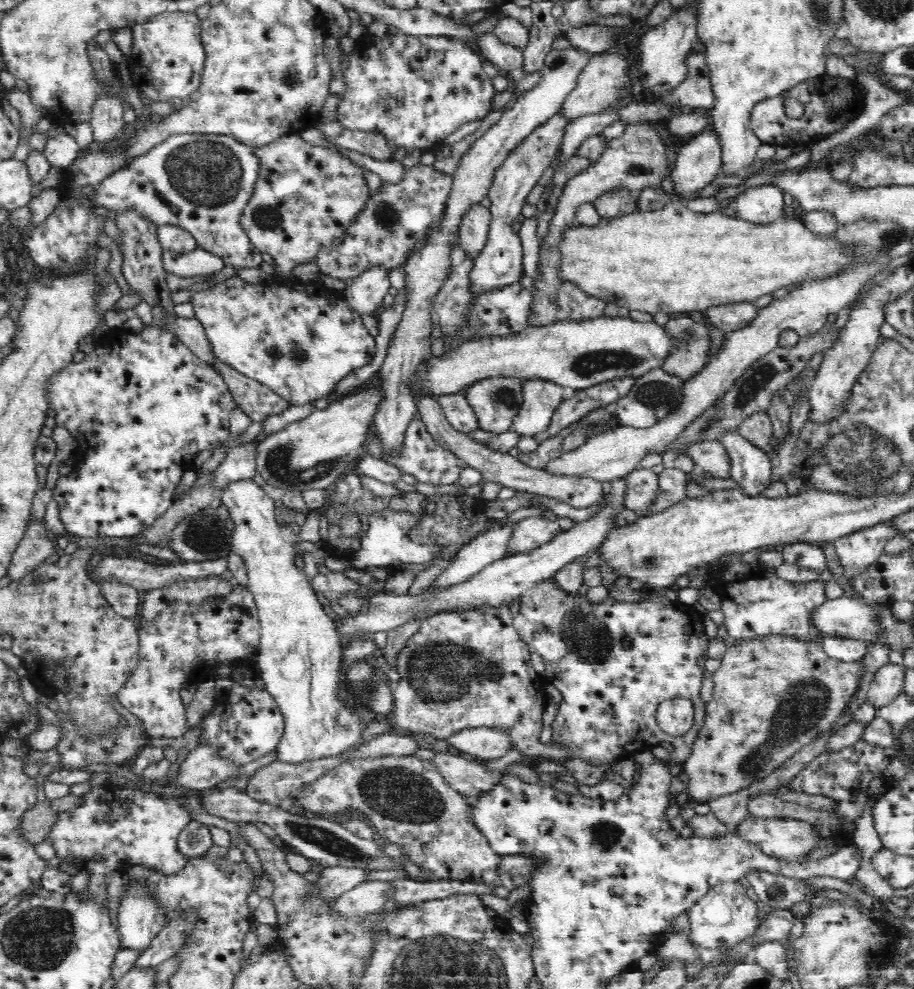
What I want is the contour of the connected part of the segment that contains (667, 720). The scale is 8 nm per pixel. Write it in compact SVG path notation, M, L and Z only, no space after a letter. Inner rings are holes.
M672 698L658 704L656 720L659 727L669 735L688 737L693 728L695 708L687 698Z

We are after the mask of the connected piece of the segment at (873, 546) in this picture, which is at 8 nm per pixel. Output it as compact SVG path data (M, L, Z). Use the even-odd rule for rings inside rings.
M878 523L836 539L835 545L844 583L848 583L856 591L853 584L855 576L867 571L868 566L874 564L883 555L882 550L886 542L896 534L898 531L894 527L888 527L886 523Z

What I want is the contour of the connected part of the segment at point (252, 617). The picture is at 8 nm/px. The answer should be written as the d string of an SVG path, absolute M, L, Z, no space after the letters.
M234 584L230 594L204 598L204 602L198 604L199 606L181 600L169 601L168 605L156 619L146 621L142 618L138 621L138 664L116 694L117 702L142 720L147 735L158 738L178 738L188 732L186 708L180 698L180 688L184 684L203 683L219 671L226 671L238 660L253 658L260 642L261 631L258 606L247 585Z

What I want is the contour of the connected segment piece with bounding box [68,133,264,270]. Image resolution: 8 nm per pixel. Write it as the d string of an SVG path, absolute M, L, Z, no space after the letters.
M176 134L174 136L168 137L163 143L157 144L152 150L149 150L144 156L139 156L135 158L126 168L111 174L107 179L104 179L96 188L95 194L92 199L86 198L86 196L80 196L80 198L68 198L73 199L76 202L76 206L86 206L88 204L92 206L104 206L108 210L113 210L116 212L120 211L134 211L142 217L146 218L146 221L154 223L157 227L170 225L179 226L180 228L190 232L197 242L197 246L207 250L208 252L214 254L224 259L225 264L230 264L234 266L237 270L242 270L242 268L262 268L264 261L262 261L262 251L258 250L249 239L246 231L241 227L240 216L244 207L248 204L248 201L253 195L256 181L258 180L258 175L260 172L260 161L255 155L257 151L256 146L251 144L242 144L240 141L236 140L234 137L226 135L214 135L214 134Z

